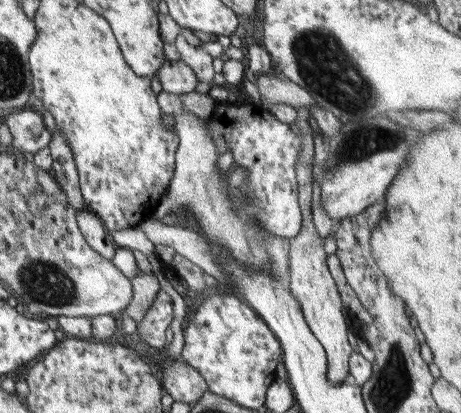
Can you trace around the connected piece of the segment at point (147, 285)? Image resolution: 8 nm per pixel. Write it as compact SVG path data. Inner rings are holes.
M141 271L140 275L130 278L130 284L132 284L132 294L134 296L132 296L132 301L130 301L130 305L124 313L134 319L137 324L141 324L150 306L154 305L154 299L158 295L160 284L154 275L148 276Z

